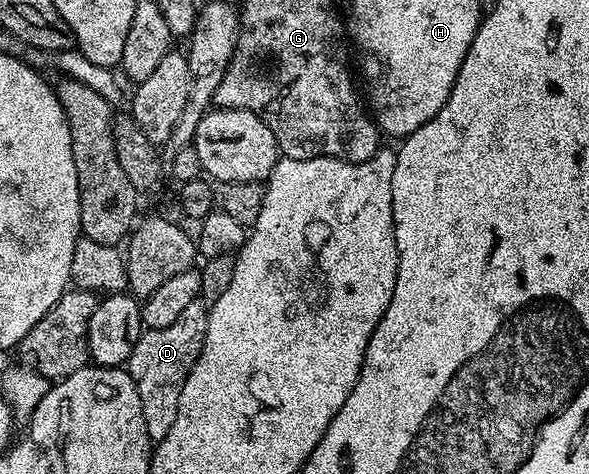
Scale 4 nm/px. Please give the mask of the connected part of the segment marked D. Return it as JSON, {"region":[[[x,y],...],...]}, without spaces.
{"region":[[[200,299],[190,303],[190,307],[186,307],[180,318],[170,323],[170,327],[141,333],[130,355],[126,368],[138,387],[138,395],[142,399],[142,419],[146,419],[148,439],[153,443],[166,439],[166,435],[170,435],[170,427],[174,427],[182,387],[204,346],[208,310],[209,306]]]}

